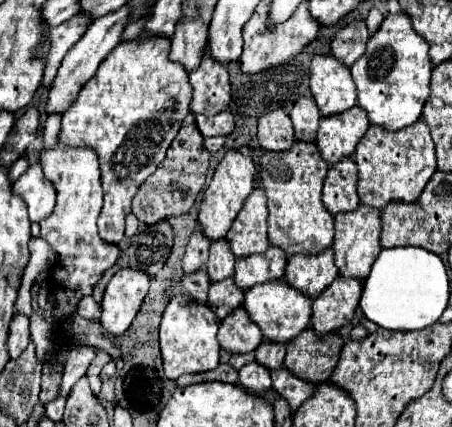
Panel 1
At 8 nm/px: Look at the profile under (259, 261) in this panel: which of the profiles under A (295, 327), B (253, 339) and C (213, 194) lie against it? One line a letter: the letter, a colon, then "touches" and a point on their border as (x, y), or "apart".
A: touches (263, 282)
B: apart
C: apart

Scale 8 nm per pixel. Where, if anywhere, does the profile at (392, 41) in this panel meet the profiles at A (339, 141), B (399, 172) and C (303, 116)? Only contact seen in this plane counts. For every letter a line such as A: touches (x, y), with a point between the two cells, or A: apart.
A: touches (365, 114)
B: touches (396, 130)
C: apart

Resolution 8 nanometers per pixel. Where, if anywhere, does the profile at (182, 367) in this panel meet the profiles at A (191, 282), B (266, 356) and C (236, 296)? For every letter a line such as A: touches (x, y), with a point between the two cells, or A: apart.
A: touches (196, 300)
B: apart
C: touches (212, 312)

